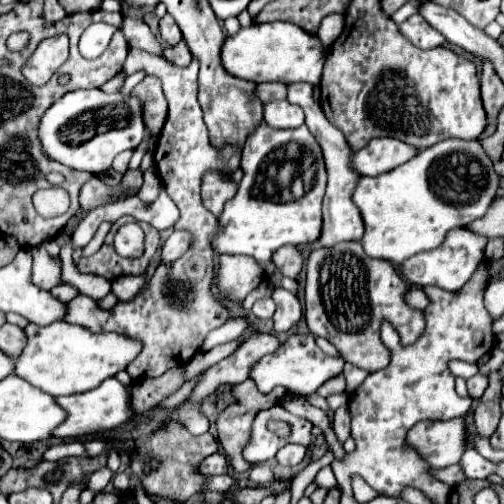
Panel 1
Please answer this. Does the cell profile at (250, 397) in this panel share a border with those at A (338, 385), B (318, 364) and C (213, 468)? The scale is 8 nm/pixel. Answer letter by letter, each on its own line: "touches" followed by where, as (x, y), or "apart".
A: apart
B: touches (271, 390)
C: touches (228, 459)

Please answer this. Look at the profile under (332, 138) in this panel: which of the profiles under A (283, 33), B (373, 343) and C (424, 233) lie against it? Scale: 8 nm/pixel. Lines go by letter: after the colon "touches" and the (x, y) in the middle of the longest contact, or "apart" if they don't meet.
A: touches (301, 82)
B: touches (337, 243)
C: touches (358, 208)

